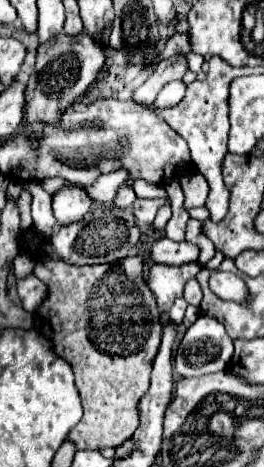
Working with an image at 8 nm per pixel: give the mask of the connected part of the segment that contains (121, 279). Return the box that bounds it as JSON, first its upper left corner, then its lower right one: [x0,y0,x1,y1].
[34,256,162,450]

